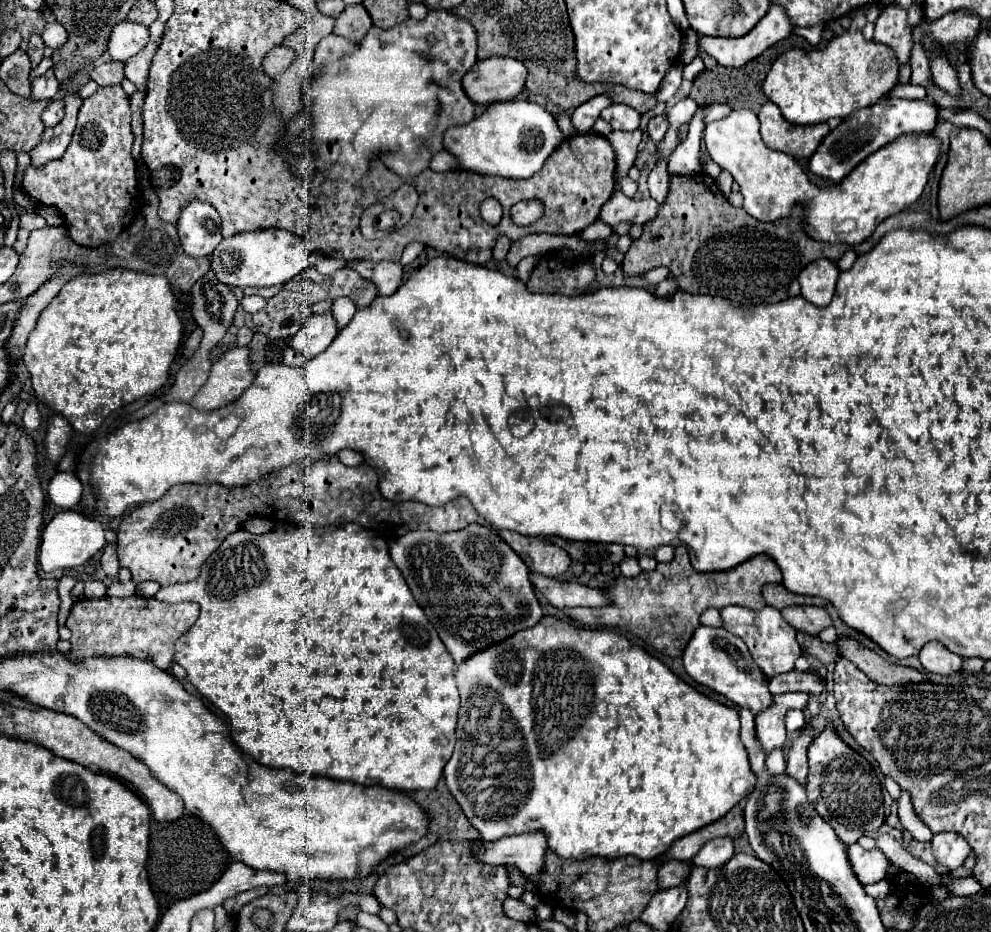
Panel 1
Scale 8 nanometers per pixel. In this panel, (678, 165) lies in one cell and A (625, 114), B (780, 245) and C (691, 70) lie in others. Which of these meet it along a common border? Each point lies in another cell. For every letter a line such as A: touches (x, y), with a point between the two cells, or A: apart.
A: apart
B: touches (686, 176)
C: apart

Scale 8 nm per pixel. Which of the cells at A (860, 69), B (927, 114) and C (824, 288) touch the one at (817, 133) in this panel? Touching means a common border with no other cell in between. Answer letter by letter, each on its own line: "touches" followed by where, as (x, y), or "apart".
A: touches (789, 121)
B: touches (819, 144)
C: apart

